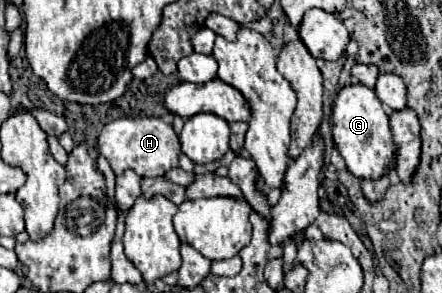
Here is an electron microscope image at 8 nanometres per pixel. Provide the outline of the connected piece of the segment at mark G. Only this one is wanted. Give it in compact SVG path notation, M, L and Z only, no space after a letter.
M347 85L333 103L333 141L347 169L357 179L375 179L395 167L395 141L391 141L389 115L377 93L365 85Z

